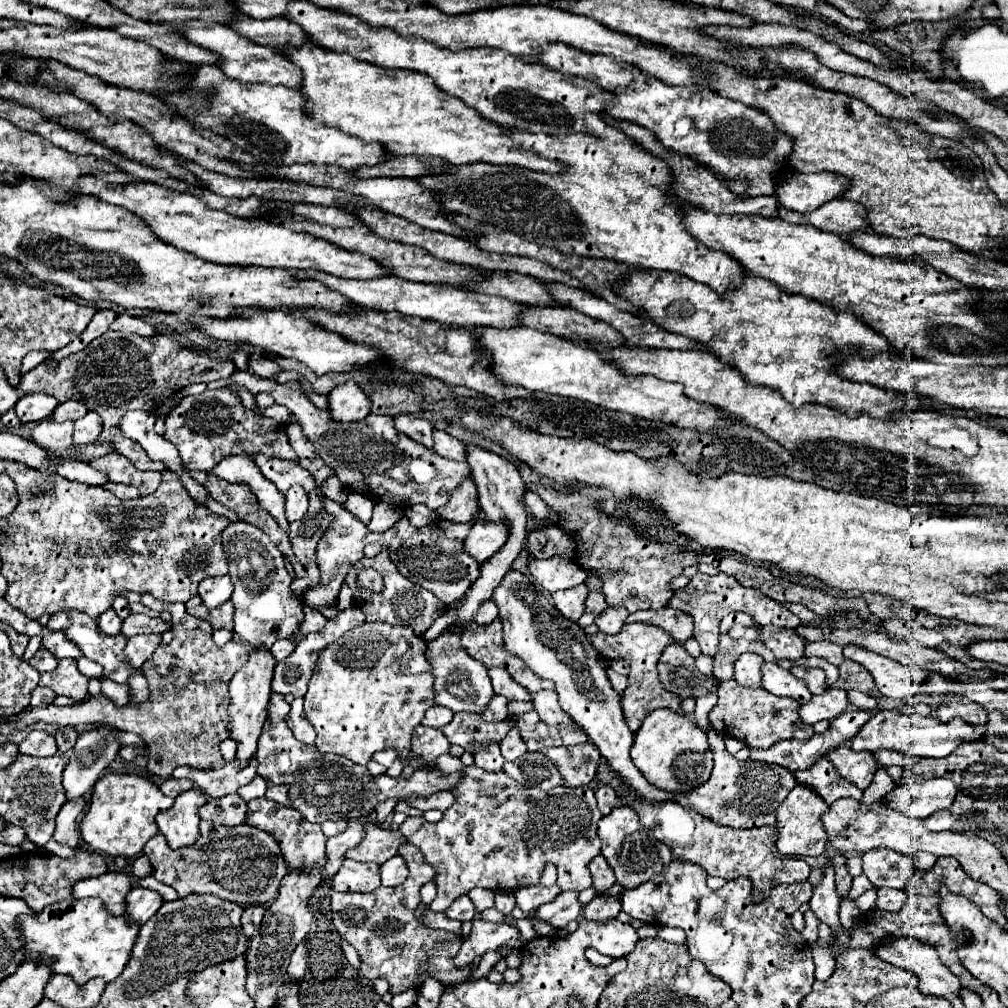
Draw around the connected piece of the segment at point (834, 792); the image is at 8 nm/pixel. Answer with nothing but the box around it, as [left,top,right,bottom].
[793,756,863,804]

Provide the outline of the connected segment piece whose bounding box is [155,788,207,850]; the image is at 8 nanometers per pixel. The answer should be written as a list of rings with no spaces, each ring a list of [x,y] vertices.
[[[187,790],[175,798],[175,806],[167,812],[161,812],[155,820],[161,834],[167,838],[167,844],[173,850],[191,846],[199,836],[199,808],[207,802],[207,796],[199,790]]]

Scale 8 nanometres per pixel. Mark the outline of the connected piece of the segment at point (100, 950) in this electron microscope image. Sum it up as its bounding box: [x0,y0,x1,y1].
[19,898,141,984]

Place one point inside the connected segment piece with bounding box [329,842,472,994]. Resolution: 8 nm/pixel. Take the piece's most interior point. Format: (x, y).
(392, 944)

